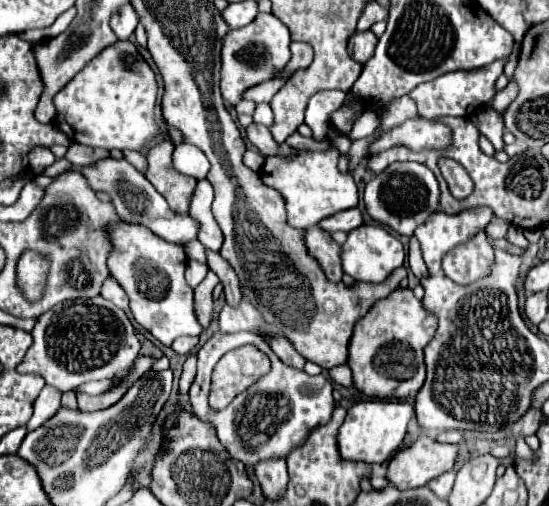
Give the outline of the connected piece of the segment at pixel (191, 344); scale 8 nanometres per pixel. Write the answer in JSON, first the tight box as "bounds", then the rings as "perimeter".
{"bounds":[172,336,198,356],"perimeter":[[[182,336],[182,338],[178,338],[178,340],[172,344],[172,350],[174,350],[176,354],[184,354],[184,356],[188,356],[188,354],[192,354],[192,352],[196,350],[196,346],[198,346],[198,338]]]}

